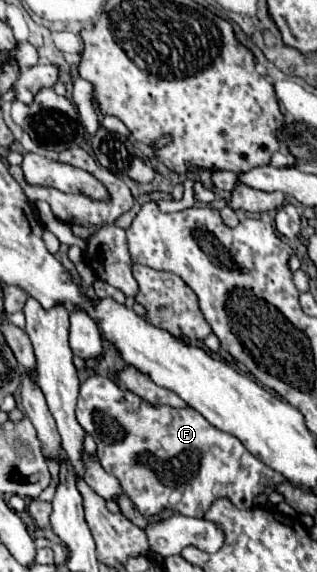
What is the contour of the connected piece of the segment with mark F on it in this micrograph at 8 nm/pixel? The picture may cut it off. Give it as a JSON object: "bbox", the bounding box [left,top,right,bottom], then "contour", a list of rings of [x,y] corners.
{"bbox":[76,375,284,517],"contour":[[[94,375],[80,385],[76,417],[82,429],[94,437],[104,471],[118,479],[122,491],[134,501],[144,517],[152,517],[162,509],[176,509],[186,517],[202,517],[220,497],[228,497],[238,509],[250,509],[254,497],[260,495],[268,485],[284,481],[282,475],[248,453],[234,435],[216,429],[192,407],[154,407],[132,391],[122,391],[106,377]]]}

